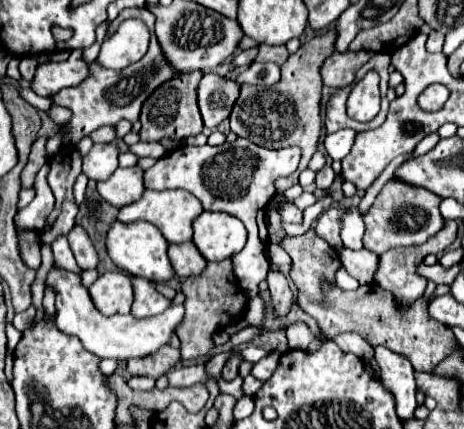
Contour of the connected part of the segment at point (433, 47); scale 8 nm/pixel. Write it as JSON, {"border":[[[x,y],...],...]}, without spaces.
{"border":[[[433,31],[427,39],[427,51],[429,53],[438,53],[442,51],[445,35],[438,31]]]}

